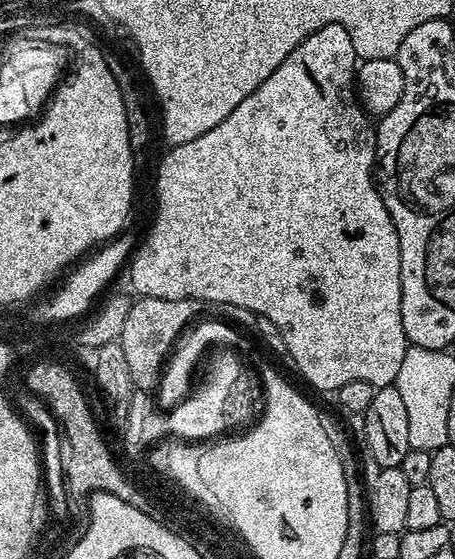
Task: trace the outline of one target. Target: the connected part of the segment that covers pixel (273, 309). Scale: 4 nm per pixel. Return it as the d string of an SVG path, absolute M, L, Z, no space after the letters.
M326 25L299 43L294 53L290 53L290 57L286 57L286 61L282 61L282 65L278 65L278 69L274 69L274 73L270 73L270 77L266 77L266 81L262 81L230 117L226 117L226 121L214 125L210 133L194 137L194 141L169 146L156 171L156 220L130 259L132 287L137 296L199 299L205 305L238 305L250 309L253 316L274 321L278 333L282 333L284 351L300 370L301 377L310 386L328 393L335 393L350 381L366 381L377 389L393 386L410 346L406 329L402 329L402 265L398 233L382 201L380 188L374 182L376 136L373 124L353 90L357 66L350 33L346 33L342 25Z

